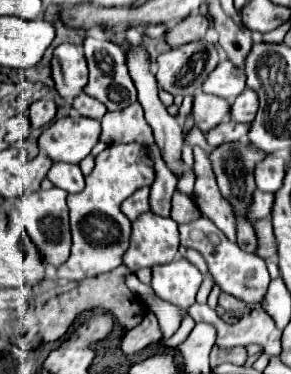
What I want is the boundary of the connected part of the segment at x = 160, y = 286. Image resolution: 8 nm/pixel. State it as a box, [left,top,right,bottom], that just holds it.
[152,257,202,309]

